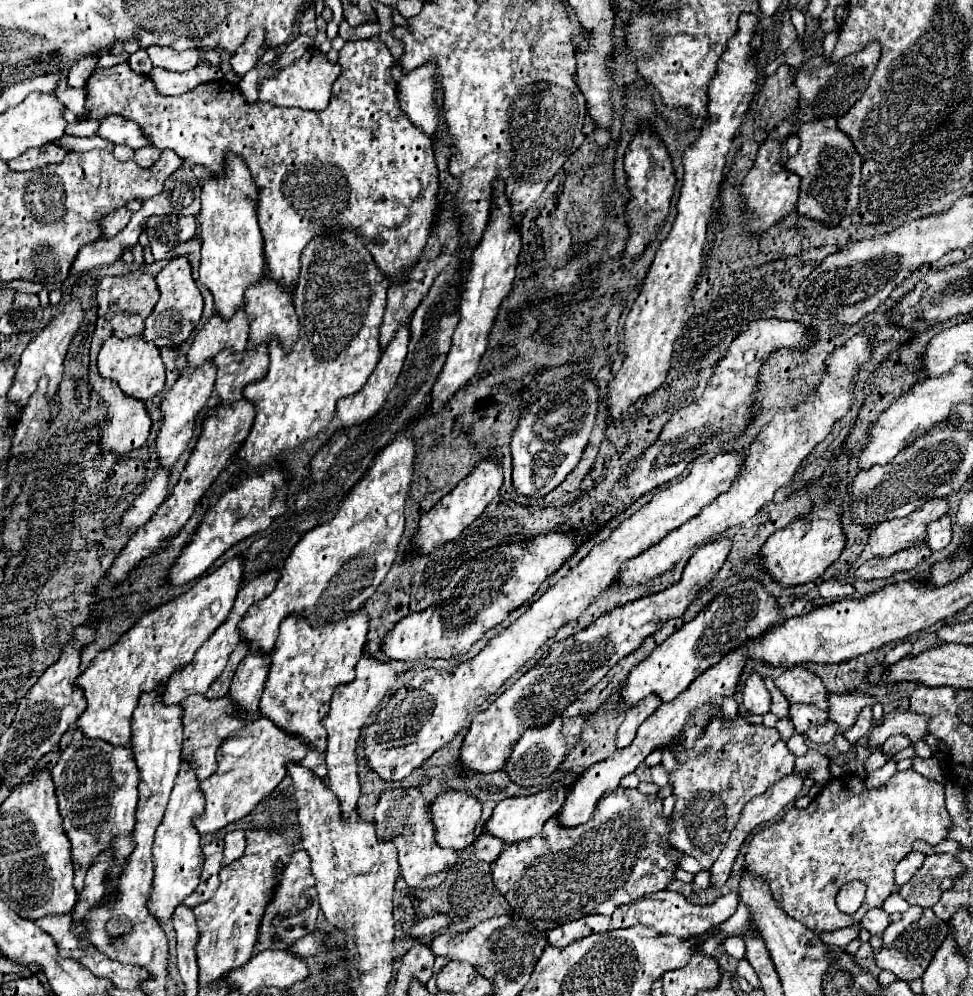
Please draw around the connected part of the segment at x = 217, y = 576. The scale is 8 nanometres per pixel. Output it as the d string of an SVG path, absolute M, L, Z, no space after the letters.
M241 556L229 558L219 570L199 578L199 582L179 598L145 614L117 644L87 666L75 680L87 700L87 710L77 720L77 728L85 738L99 738L113 746L131 748L131 716L143 692L165 688L171 674L185 668L199 646L227 620L231 606L241 586L243 564Z

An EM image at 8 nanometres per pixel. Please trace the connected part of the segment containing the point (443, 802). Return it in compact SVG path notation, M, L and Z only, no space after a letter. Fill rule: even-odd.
M445 792L431 806L435 842L441 848L463 850L475 842L481 804L465 792Z

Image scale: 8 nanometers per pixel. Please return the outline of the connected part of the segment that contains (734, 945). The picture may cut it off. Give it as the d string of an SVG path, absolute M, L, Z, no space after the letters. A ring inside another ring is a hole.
M729 938L729 940L725 940L725 950L727 950L727 954L729 956L733 956L735 960L741 960L741 958L745 958L745 942L741 940L741 938Z

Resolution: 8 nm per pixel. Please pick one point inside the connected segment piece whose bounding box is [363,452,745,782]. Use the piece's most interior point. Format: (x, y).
(425, 713)

